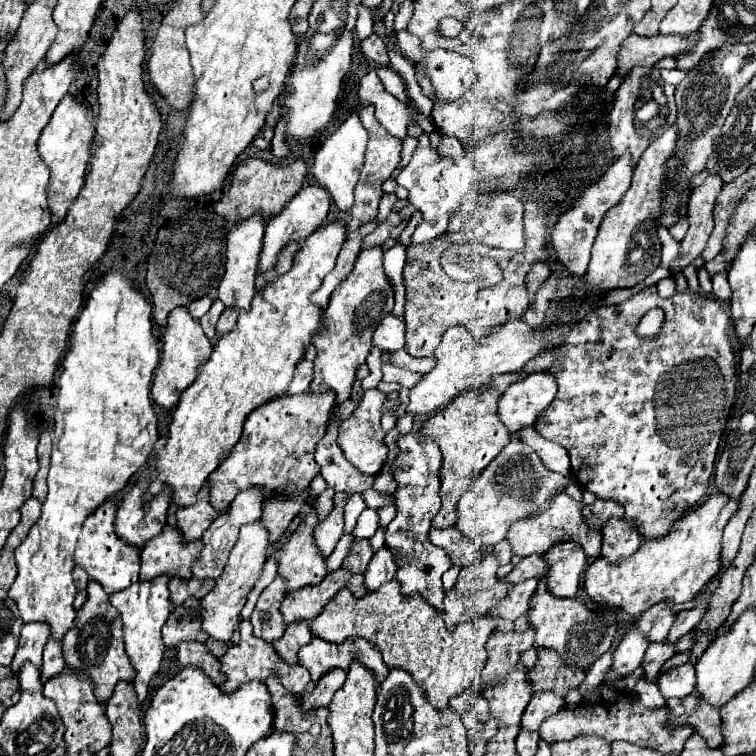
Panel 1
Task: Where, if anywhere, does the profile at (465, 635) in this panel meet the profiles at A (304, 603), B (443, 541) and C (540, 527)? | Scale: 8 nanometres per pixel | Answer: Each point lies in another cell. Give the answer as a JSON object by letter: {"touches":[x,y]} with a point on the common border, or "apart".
{"A":{"touches":[334,595]},"B":"apart","C":"apart"}

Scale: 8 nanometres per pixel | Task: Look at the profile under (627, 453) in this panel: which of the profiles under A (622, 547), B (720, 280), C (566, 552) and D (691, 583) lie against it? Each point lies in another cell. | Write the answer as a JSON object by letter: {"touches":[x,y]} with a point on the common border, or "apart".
{"A":{"touches":[634,526]},"B":{"touches":[719,299]},"C":"apart","D":{"touches":[676,521]}}

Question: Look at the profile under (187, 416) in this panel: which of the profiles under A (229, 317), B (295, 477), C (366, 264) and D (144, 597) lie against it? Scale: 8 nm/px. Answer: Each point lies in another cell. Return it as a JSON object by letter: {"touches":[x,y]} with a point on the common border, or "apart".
{"A":{"touches":[229,330]},"B":{"touches":[242,431]},"C":{"touches":[319,328]},"D":"apart"}

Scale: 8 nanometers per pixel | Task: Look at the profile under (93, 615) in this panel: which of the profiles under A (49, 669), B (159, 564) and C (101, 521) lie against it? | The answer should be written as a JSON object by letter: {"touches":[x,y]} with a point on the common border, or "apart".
{"A":{"touches":[62,655]},"B":"apart","C":{"touches":[100,586]}}

